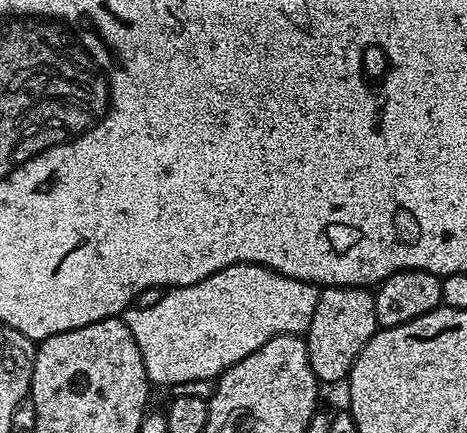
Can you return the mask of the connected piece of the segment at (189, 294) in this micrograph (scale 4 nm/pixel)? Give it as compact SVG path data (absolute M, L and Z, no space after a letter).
M260 264L226 266L185 288L170 288L145 308L124 309L124 325L134 334L153 385L215 381L225 368L242 362L275 336L307 333L321 289L278 274Z

